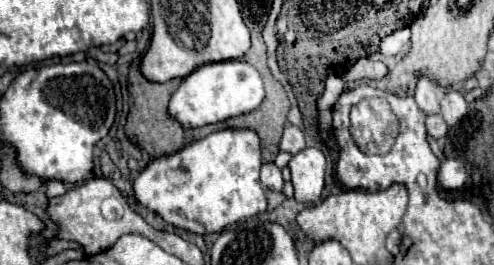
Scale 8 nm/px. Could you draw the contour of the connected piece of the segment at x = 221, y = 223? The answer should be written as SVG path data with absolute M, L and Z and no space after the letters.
M220 130L184 150L154 160L134 180L134 194L148 210L194 234L222 232L226 226L266 212L260 184L260 138L252 130Z

